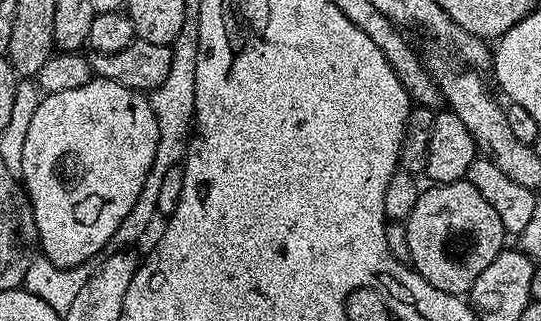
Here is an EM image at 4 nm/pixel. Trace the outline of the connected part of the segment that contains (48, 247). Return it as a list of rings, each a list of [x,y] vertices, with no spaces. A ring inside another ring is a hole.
[[[91,78],[84,86],[76,90],[60,90],[43,95],[36,106],[36,114],[32,114],[32,123],[28,125],[28,134],[24,137],[24,156],[22,158],[22,170],[20,179],[26,190],[26,197],[30,199],[32,214],[38,231],[38,248],[45,259],[51,260],[58,268],[76,268],[89,265],[89,260],[105,246],[109,240],[113,241],[118,234],[118,227],[128,218],[132,206],[140,198],[140,190],[148,178],[148,174],[154,169],[156,158],[156,146],[158,145],[158,127],[156,126],[156,114],[152,114],[152,106],[149,99],[143,93],[128,86],[120,86],[111,80],[99,80]]]

